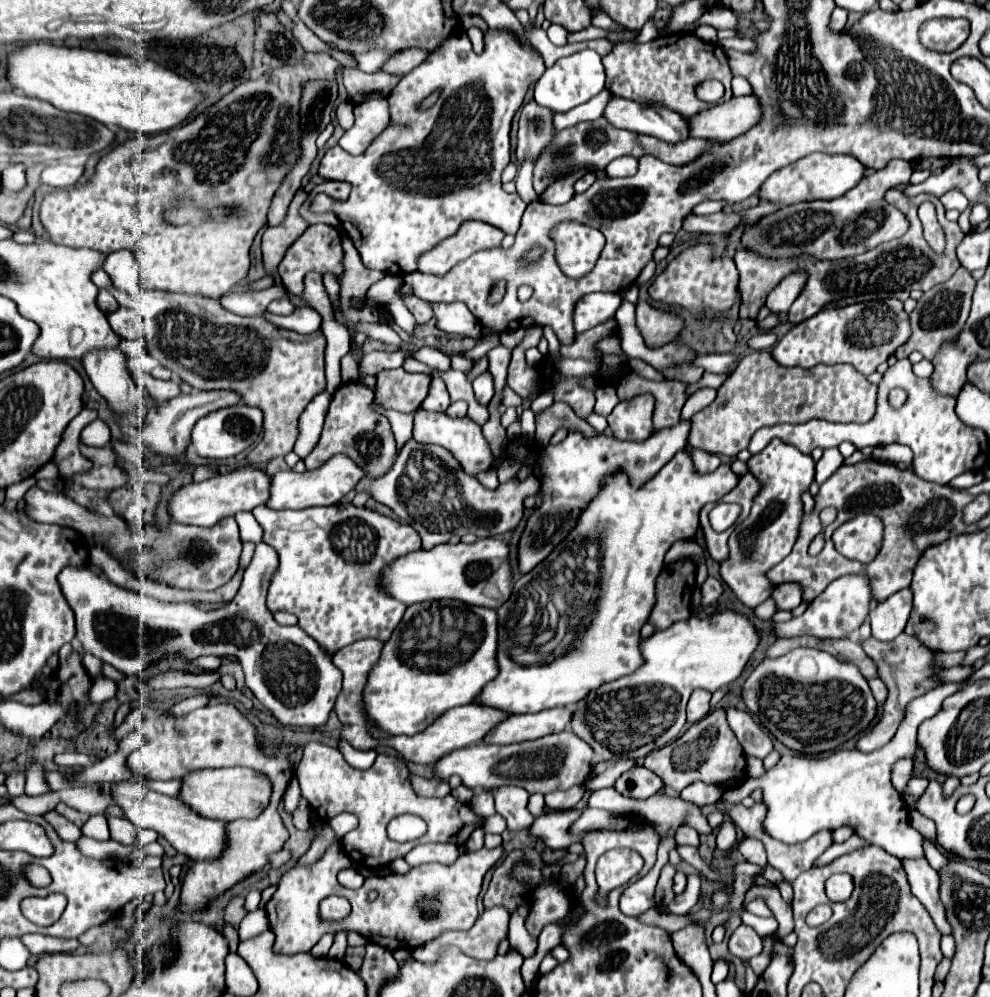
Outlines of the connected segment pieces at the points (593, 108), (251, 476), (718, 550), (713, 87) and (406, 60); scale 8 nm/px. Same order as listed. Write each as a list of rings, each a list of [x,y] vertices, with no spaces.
[[[603,90],[601,94],[593,96],[593,100],[569,110],[565,113],[555,113],[555,128],[557,130],[563,130],[563,128],[569,128],[569,126],[575,126],[579,122],[587,122],[587,120],[597,120],[599,116],[603,116],[607,104],[611,102],[611,92],[609,90]]]
[[[239,466],[227,474],[219,474],[205,482],[193,482],[183,486],[169,504],[171,516],[179,524],[211,528],[211,524],[221,522],[225,516],[235,516],[237,512],[251,512],[255,506],[269,500],[269,474],[257,466]]]
[[[707,504],[703,510],[701,510],[701,530],[703,530],[703,536],[705,536],[705,546],[707,546],[707,552],[711,554],[713,560],[721,562],[727,558],[729,550],[727,550],[727,538],[729,538],[729,530],[725,532],[715,532],[713,528],[709,528],[709,512],[711,512],[713,504]]]
[[[703,80],[701,84],[697,84],[695,94],[697,94],[699,100],[703,100],[707,104],[717,104],[723,98],[725,88],[719,80]]]
[[[409,48],[409,50],[397,52],[393,58],[389,58],[389,60],[381,66],[381,70],[401,78],[401,76],[409,74],[409,72],[411,72],[417,64],[421,64],[425,58],[427,58],[427,52],[417,50],[417,48]]]

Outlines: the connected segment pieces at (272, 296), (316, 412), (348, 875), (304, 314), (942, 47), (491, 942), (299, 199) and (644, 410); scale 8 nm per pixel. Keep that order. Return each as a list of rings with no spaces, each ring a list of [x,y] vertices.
[[[271,286],[261,292],[251,290],[233,290],[221,298],[221,306],[233,314],[241,316],[261,316],[267,306],[277,298],[287,298],[285,286]]]
[[[327,390],[321,392],[321,394],[317,394],[311,400],[311,404],[305,408],[305,412],[299,416],[299,436],[297,436],[297,442],[295,442],[293,450],[301,458],[305,458],[313,450],[313,446],[317,444],[317,440],[319,440],[329,400],[331,400],[331,394]]]
[[[347,868],[347,870],[339,872],[339,882],[343,886],[347,886],[347,888],[359,888],[363,884],[363,880],[365,878],[357,870],[353,870],[353,868]]]
[[[303,306],[303,308],[295,308],[293,314],[289,316],[273,316],[269,312],[263,314],[267,320],[277,322],[277,326],[283,328],[295,328],[297,332],[315,332],[317,328],[321,328],[321,314],[317,310],[313,310],[311,306]]]
[[[935,18],[921,28],[921,42],[939,52],[957,50],[969,36],[969,22],[965,18]]]
[[[495,906],[491,910],[485,910],[471,930],[445,932],[429,944],[413,948],[411,954],[415,960],[429,962],[441,956],[441,948],[457,946],[461,948],[461,952],[465,952],[465,956],[473,956],[475,960],[493,960],[493,956],[497,956],[499,942],[507,938],[509,918],[511,912],[505,906]]]
[[[299,190],[291,202],[285,222],[281,222],[281,226],[265,230],[261,248],[263,248],[263,262],[265,262],[267,272],[271,272],[279,266],[279,260],[285,256],[287,248],[303,234],[303,230],[307,230],[309,224],[305,220],[301,220],[301,216],[299,216],[299,208],[303,206],[305,200],[307,200],[307,192]]]
[[[649,394],[619,402],[607,416],[613,436],[629,442],[645,442],[653,434],[653,408],[655,398]]]

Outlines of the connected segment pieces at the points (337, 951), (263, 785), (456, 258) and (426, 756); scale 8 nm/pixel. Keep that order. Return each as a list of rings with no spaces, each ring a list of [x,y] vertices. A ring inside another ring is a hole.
[[[337,932],[337,934],[335,934],[335,942],[333,942],[331,950],[329,950],[329,958],[343,960],[345,950],[347,950],[347,934],[345,934],[345,932]]]
[[[219,768],[219,770],[199,770],[191,772],[183,778],[183,790],[181,800],[189,804],[193,810],[197,810],[201,816],[233,822],[237,818],[257,818],[271,800],[273,786],[269,784],[269,778],[257,770],[251,768]]]
[[[475,220],[465,222],[455,236],[443,240],[431,252],[419,258],[419,272],[445,276],[445,272],[449,272],[453,264],[467,260],[473,252],[501,246],[503,236],[505,234],[491,224],[475,222]]]
[[[471,702],[471,704],[447,710],[441,718],[435,720],[435,724],[431,724],[421,734],[415,734],[415,736],[393,736],[393,738],[387,738],[385,744],[393,746],[409,762],[415,762],[415,764],[435,764],[437,760],[441,760],[443,756],[447,756],[449,752],[453,752],[457,748],[465,748],[465,746],[481,742],[493,730],[493,726],[499,724],[501,720],[505,720],[505,718],[509,718],[509,714],[501,712],[499,708],[489,708],[485,704]]]

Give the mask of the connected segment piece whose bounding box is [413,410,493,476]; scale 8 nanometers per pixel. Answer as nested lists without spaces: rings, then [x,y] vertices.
[[[421,410],[415,416],[415,428],[413,428],[413,438],[419,444],[439,444],[443,448],[447,448],[449,452],[453,452],[453,456],[461,462],[461,466],[465,468],[465,472],[477,476],[479,472],[485,472],[493,466],[493,450],[491,444],[487,442],[487,438],[481,432],[481,426],[471,420],[469,416],[463,418],[453,418],[445,412],[429,412],[429,410]]]

